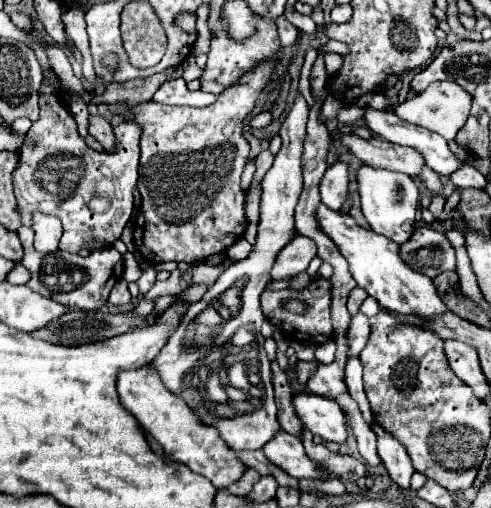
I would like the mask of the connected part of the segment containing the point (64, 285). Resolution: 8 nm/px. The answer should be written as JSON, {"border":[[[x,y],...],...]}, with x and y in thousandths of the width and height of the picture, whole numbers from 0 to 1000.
{"border":[[[43,447],[35,463],[51,486],[51,506],[47,506],[43,522],[55,526],[67,541],[63,553],[55,557],[55,565],[67,569],[71,577],[112,585],[112,593],[120,593],[128,600],[145,600],[153,608],[161,604],[169,612],[193,612],[218,596],[222,573],[251,541],[251,506],[230,486],[198,490],[181,506],[128,498],[120,490],[104,494],[104,498],[79,498],[67,486],[67,451],[63,447]]]}

